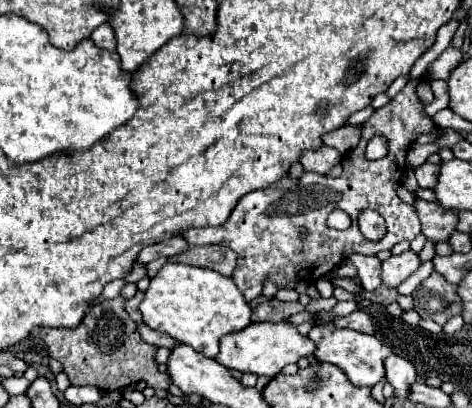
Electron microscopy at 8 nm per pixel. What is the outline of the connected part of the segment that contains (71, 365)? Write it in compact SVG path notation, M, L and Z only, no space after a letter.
M122 297L90 307L80 327L42 327L40 339L46 343L50 357L64 365L64 371L72 385L94 385L104 391L120 391L136 381L146 381L146 385L152 389L168 390L170 387L170 377L158 373L158 367L154 363L156 347L142 341L140 333L136 331L136 323L124 311Z

